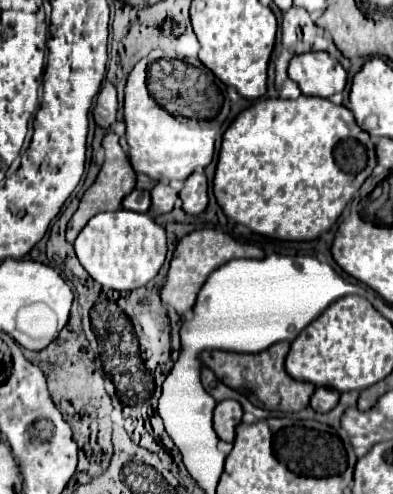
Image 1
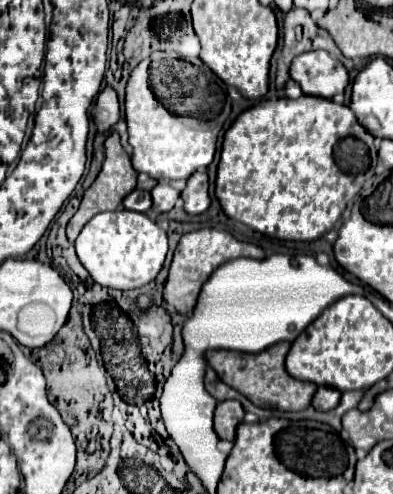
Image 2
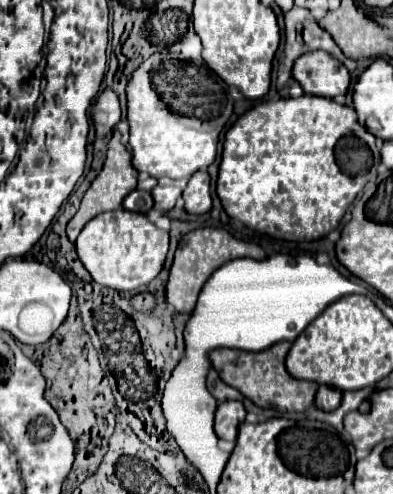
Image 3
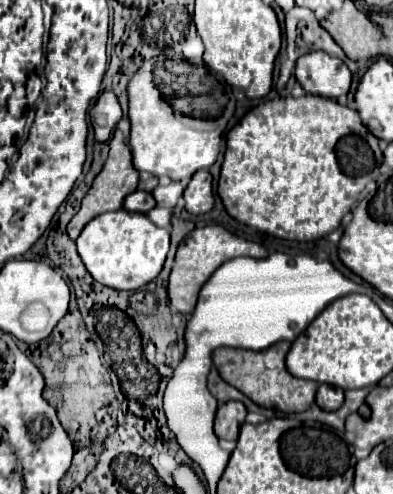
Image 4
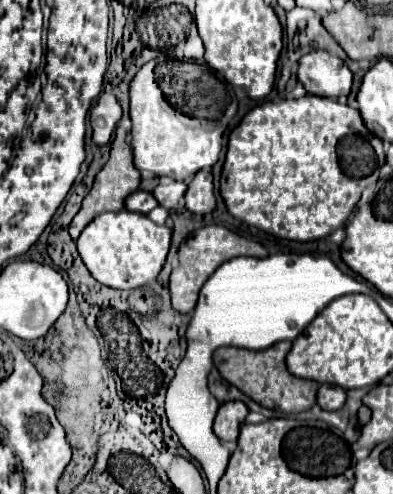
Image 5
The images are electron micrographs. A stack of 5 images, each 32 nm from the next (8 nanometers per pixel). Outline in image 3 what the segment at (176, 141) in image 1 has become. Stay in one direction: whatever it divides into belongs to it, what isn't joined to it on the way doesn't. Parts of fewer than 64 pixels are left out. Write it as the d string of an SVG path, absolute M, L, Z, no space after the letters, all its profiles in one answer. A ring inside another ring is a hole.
M142 62L126 86L128 96L128 126L130 126L130 146L132 164L138 172L148 172L154 178L168 176L172 180L190 178L196 170L208 168L218 150L218 136L224 128L224 120L196 120L174 114L156 94L152 86L152 62Z

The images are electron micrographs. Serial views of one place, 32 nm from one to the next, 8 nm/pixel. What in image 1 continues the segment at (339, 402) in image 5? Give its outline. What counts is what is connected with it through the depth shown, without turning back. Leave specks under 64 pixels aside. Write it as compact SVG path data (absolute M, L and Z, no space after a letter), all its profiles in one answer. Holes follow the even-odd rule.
M316 388L316 392L310 398L310 406L316 412L326 414L338 404L338 398L340 398L340 394L336 390L332 390L332 388Z

